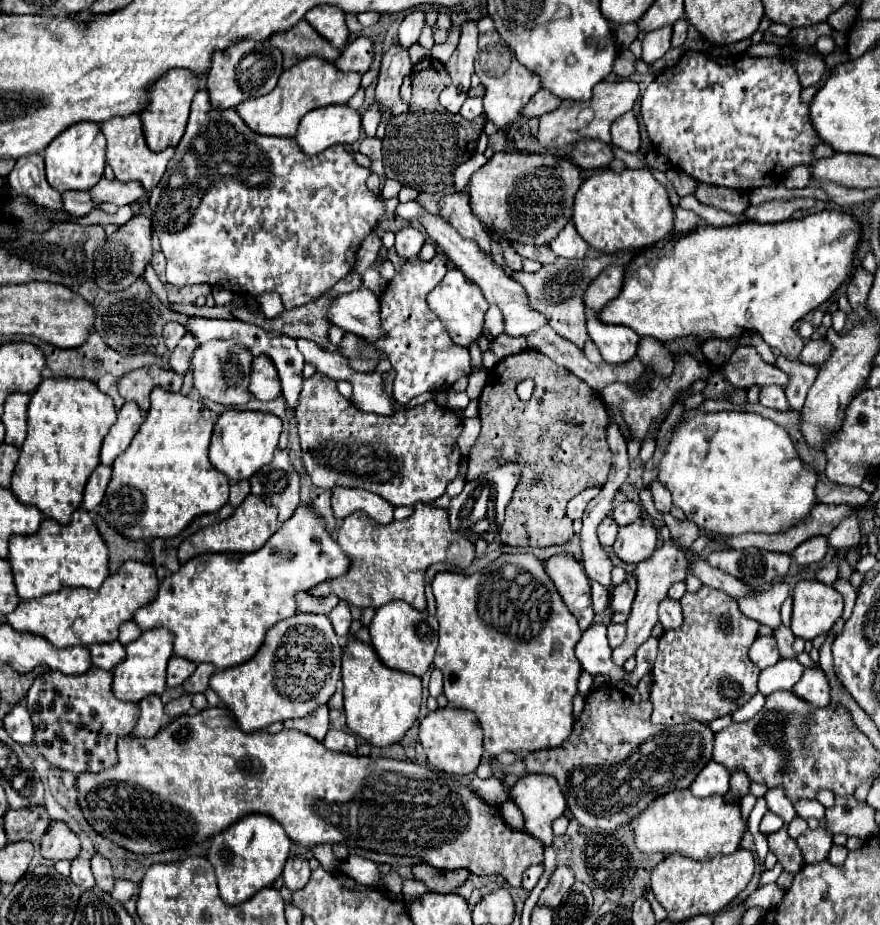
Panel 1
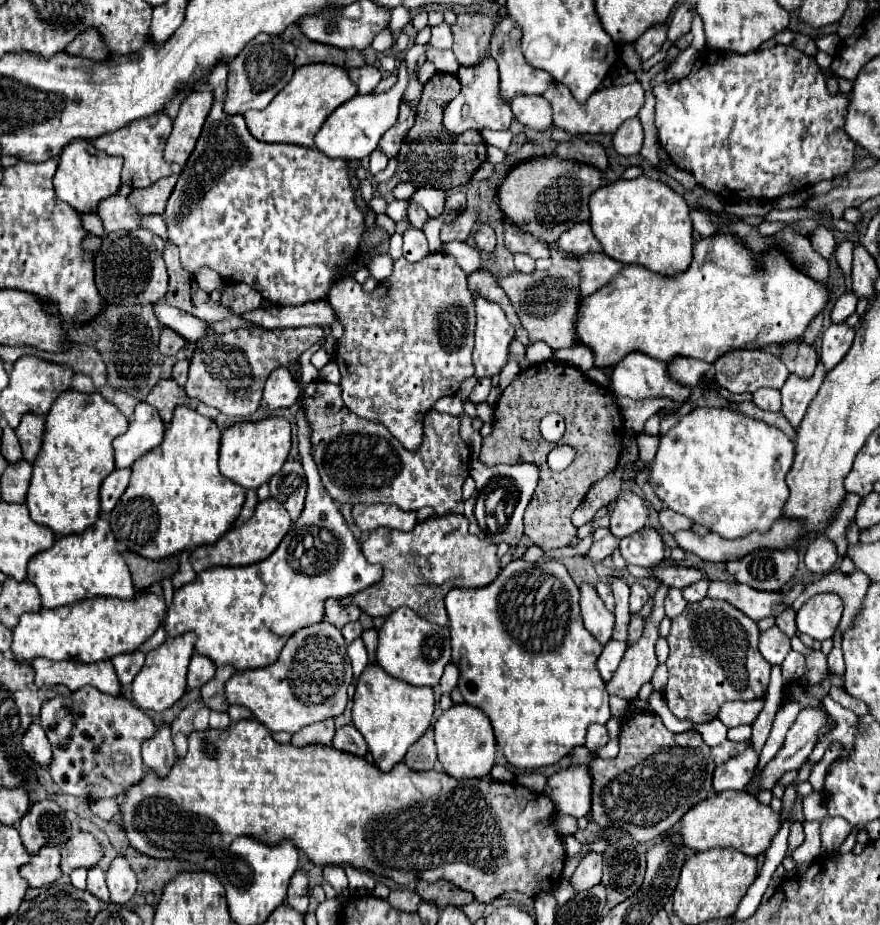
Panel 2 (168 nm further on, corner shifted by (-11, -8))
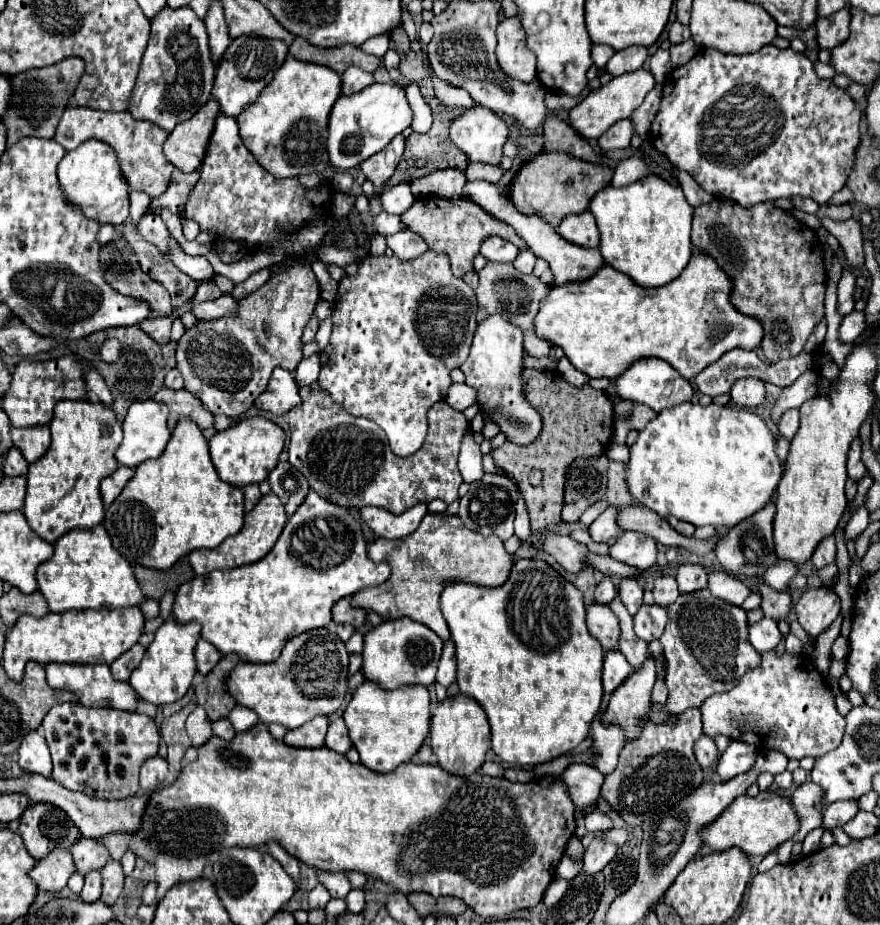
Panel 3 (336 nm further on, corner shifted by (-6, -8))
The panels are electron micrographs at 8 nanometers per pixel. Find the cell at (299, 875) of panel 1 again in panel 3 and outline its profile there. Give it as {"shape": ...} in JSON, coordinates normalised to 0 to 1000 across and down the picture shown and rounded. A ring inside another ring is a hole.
{"shape":[[[361,956],[361,958],[350,966],[350,973],[352,973],[352,982],[366,982],[366,979],[373,977],[375,966],[373,966],[373,962],[370,962],[366,956]]]}

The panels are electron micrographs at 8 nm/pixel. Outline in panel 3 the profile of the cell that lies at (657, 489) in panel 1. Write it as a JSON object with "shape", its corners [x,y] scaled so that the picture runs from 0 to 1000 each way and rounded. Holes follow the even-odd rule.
{"shape":[[[759,560],[759,564],[761,564],[761,569],[768,573],[768,575],[773,575],[775,579],[789,579],[789,569],[786,566],[782,566],[782,564],[775,564],[775,562],[768,562],[768,560]]]}

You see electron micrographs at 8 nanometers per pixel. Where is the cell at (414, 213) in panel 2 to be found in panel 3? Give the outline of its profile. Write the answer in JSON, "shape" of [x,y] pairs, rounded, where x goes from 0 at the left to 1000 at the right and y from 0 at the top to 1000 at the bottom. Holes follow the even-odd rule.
{"shape":[[[450,199],[450,201],[443,201],[434,212],[434,225],[443,231],[457,231],[466,225],[466,221],[470,218],[470,210],[466,205],[464,199]]]}

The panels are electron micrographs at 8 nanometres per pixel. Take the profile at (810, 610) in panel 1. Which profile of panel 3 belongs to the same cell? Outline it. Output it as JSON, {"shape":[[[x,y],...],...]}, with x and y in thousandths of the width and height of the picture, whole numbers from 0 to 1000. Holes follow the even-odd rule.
{"shape":[[[918,636],[902,655],[909,677],[927,690],[955,664],[955,646],[945,636]]]}

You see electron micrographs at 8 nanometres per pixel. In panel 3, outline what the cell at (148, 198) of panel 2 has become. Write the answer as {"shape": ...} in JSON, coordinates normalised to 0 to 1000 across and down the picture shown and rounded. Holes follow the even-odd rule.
{"shape":[[[200,182],[191,205],[189,205],[186,212],[182,212],[180,216],[173,216],[173,225],[175,225],[175,227],[180,227],[180,225],[193,225],[195,229],[205,231],[205,229],[207,229],[207,223],[211,221],[211,214],[214,214],[214,210],[216,210],[216,205],[218,205],[218,199],[220,199],[223,195],[225,195],[225,186],[209,188],[209,186],[205,186],[205,184]]]}

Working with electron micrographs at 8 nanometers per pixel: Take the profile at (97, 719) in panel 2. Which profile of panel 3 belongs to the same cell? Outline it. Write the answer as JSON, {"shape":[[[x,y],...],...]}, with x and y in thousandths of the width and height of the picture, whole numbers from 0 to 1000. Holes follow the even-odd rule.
{"shape":[[[64,761],[48,781],[48,794],[59,813],[59,841],[77,854],[111,865],[155,861],[157,835],[166,819],[180,815],[182,798],[175,776],[130,765],[98,765],[93,761]]]}

